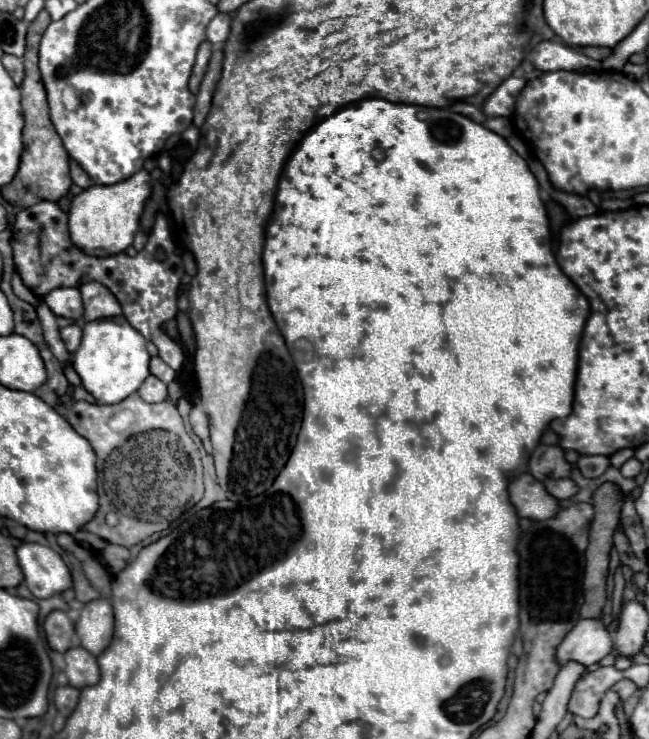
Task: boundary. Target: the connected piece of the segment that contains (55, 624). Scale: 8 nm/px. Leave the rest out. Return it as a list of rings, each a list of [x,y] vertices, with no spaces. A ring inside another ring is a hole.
[[[60,610],[50,612],[44,620],[44,634],[46,634],[46,640],[52,650],[66,652],[72,646],[70,638],[74,634],[74,624],[72,624],[68,612],[60,612]]]

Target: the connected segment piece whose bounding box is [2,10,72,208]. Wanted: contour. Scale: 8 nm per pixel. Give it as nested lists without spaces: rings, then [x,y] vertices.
[[[42,10],[34,22],[30,22],[28,28],[28,38],[26,38],[26,54],[24,54],[24,68],[26,68],[26,76],[24,82],[20,86],[22,92],[22,108],[24,108],[24,152],[22,152],[22,162],[20,162],[20,170],[16,172],[14,180],[10,184],[6,184],[2,188],[2,196],[12,204],[12,206],[20,206],[20,208],[30,208],[42,200],[52,200],[58,202],[62,196],[66,196],[66,192],[72,186],[72,178],[70,178],[70,170],[68,170],[68,152],[58,136],[58,132],[54,130],[52,122],[50,122],[50,114],[48,114],[48,100],[46,100],[46,88],[42,84],[42,76],[40,76],[40,68],[38,68],[38,46],[40,46],[40,38],[46,30],[46,26],[50,24],[50,16],[46,10]]]

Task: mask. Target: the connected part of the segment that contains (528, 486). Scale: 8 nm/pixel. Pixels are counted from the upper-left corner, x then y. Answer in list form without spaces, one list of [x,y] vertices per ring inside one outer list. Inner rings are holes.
[[[530,474],[518,476],[518,490],[516,490],[516,480],[510,482],[508,490],[510,490],[510,500],[522,518],[548,520],[554,518],[558,512],[558,500],[550,496],[544,484]]]

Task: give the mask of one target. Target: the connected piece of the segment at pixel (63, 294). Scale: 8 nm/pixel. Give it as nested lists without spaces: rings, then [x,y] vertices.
[[[56,288],[44,296],[44,302],[56,316],[64,316],[70,320],[82,318],[82,296],[78,288]]]

